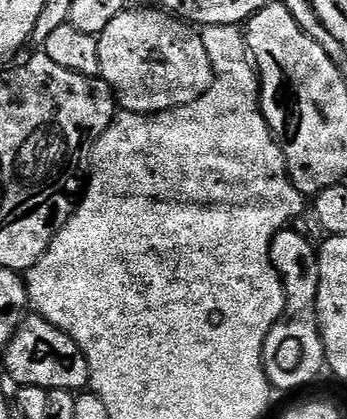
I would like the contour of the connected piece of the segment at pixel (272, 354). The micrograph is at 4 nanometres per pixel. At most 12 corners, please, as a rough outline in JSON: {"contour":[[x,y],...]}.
{"contour":[[274,235],[286,311],[262,351],[271,389],[294,392],[327,367],[318,325],[318,248]]}

